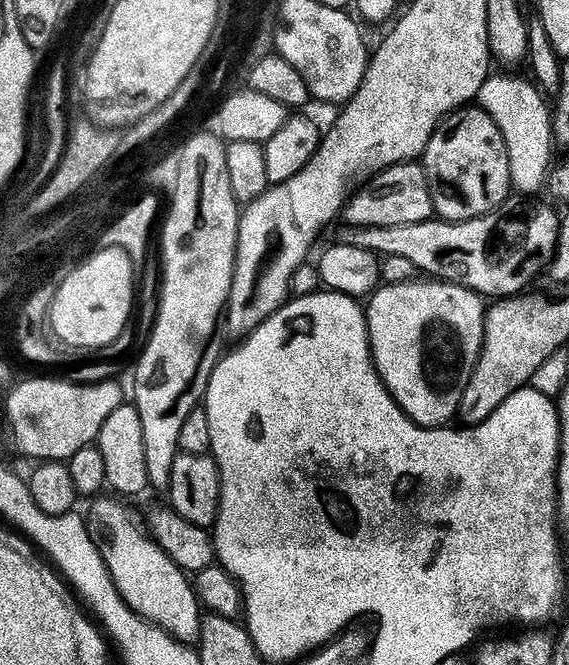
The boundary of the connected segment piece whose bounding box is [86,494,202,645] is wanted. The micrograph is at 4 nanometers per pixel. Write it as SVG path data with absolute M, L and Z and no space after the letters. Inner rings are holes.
M112 494L97 495L86 511L89 536L126 606L144 620L157 624L175 640L191 645L199 634L202 617L191 579L155 543L141 521L139 524L135 514L123 503L127 504Z

